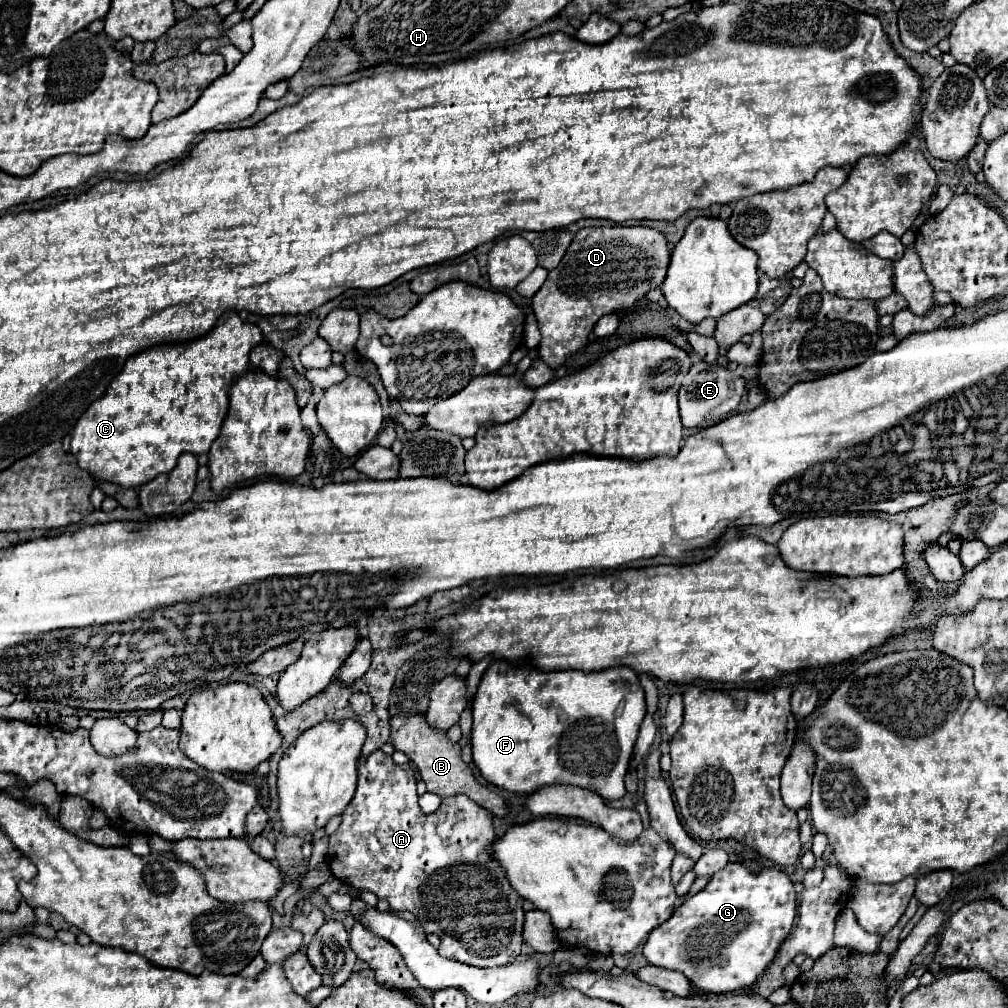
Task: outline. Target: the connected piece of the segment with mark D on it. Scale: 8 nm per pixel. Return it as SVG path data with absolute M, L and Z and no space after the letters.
M584 227L576 233L560 265L548 273L544 287L532 297L542 341L540 357L550 367L560 367L566 359L586 347L588 335L604 315L630 309L652 289L660 287L668 263L670 247L666 237L652 227Z

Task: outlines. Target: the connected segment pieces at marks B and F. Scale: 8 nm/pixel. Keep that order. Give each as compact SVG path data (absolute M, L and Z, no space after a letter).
M406 713L406 715L394 715L390 719L390 727L392 727L392 735L390 741L394 745L396 751L402 751L410 757L410 761L416 765L420 779L428 785L430 793L436 793L438 797L452 797L452 795L466 795L470 797L474 803L478 803L480 807L486 807L488 811L492 811L496 817L506 817L510 811L504 803L504 799L490 791L488 787L484 787L482 783L478 783L474 779L472 769L462 761L462 751L458 743L452 743L446 733L432 729L424 715L414 715L414 713Z
M494 661L472 701L472 715L472 755L488 783L520 795L532 795L546 785L576 785L598 791L604 801L612 801L626 795L624 775L646 717L646 703L640 679L628 667L596 673L560 671L560 677L552 677L528 667Z

